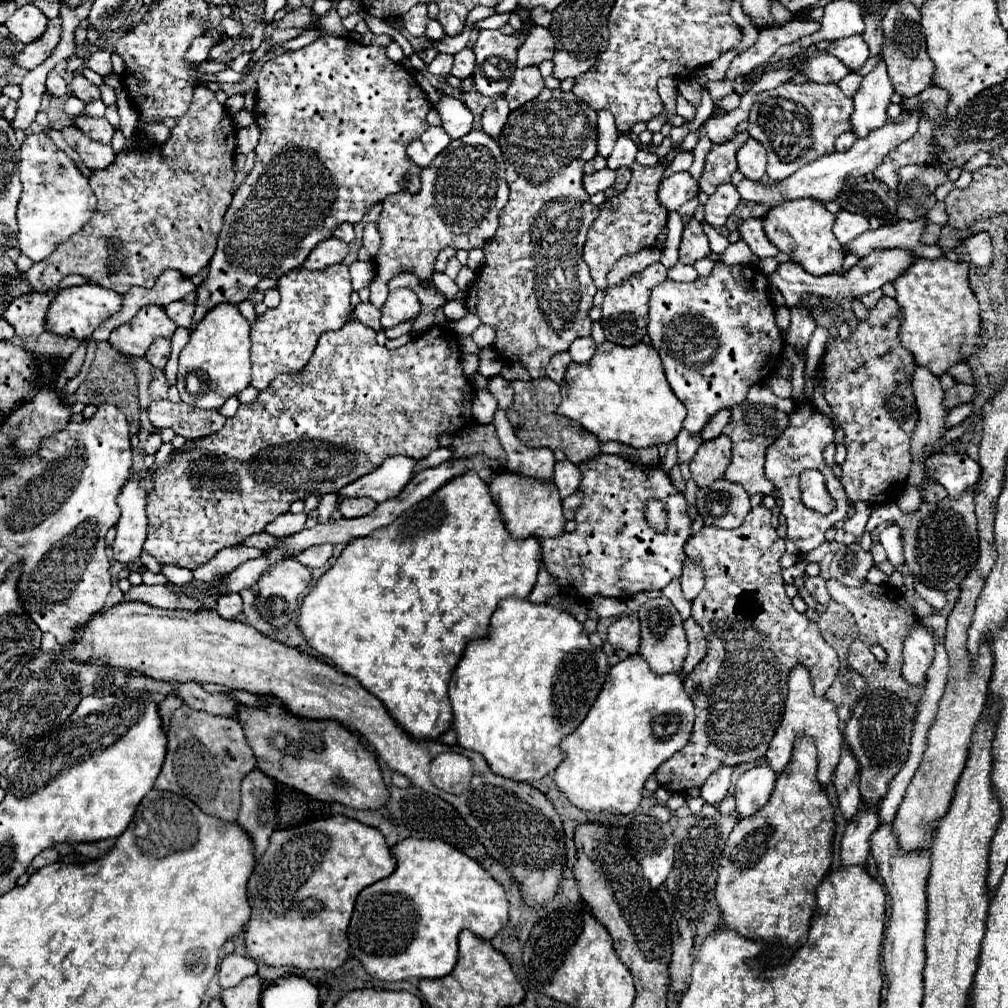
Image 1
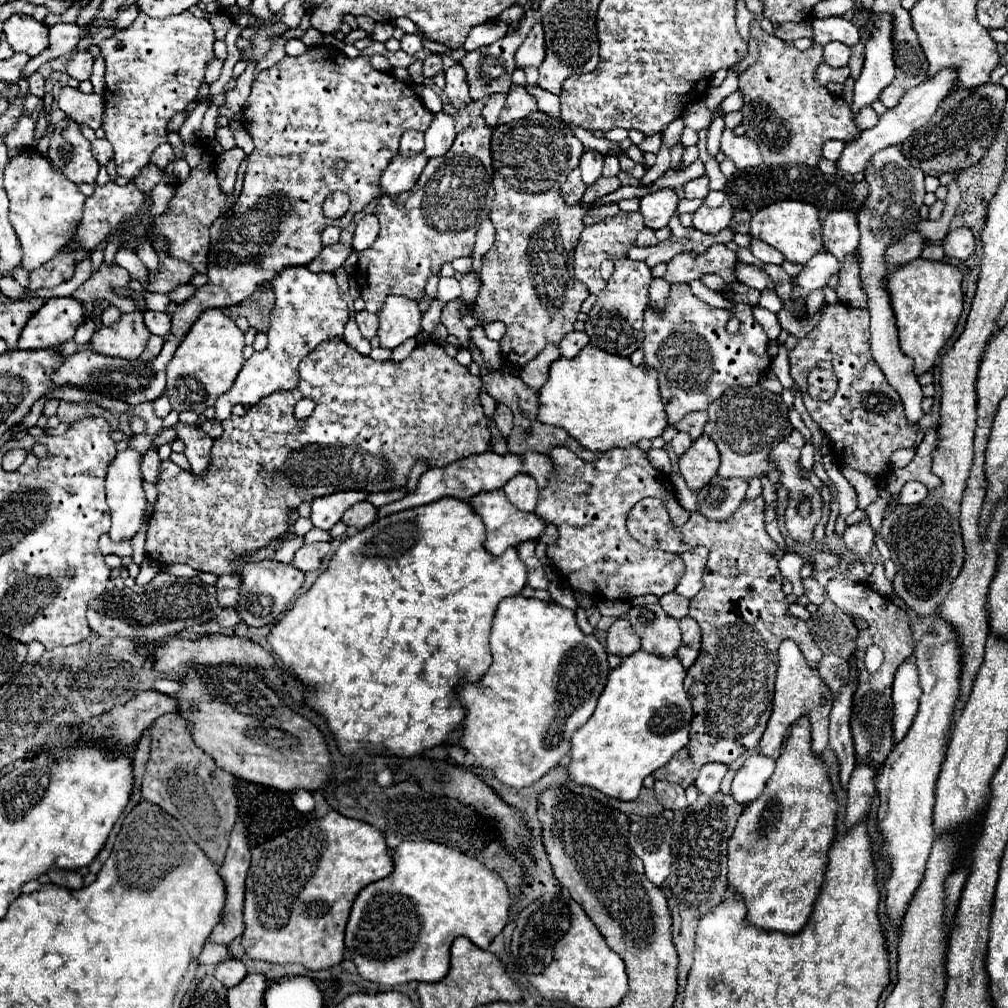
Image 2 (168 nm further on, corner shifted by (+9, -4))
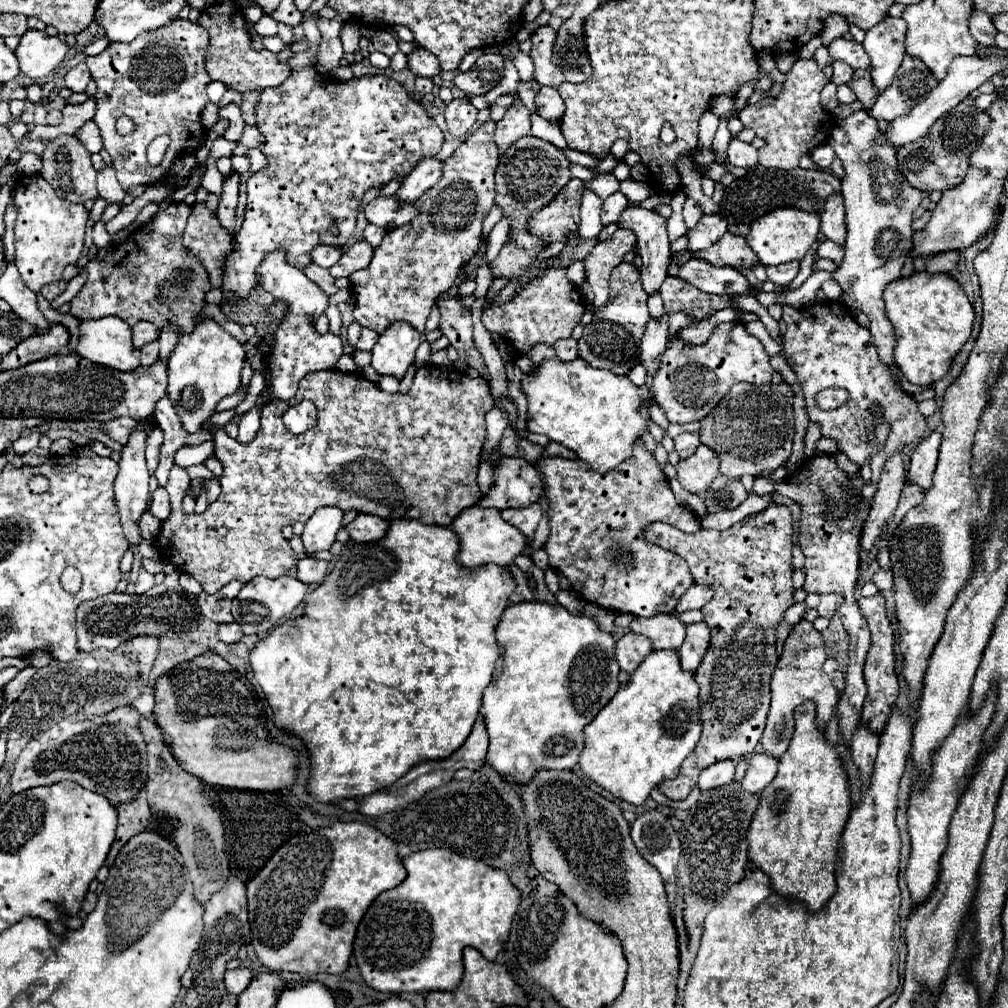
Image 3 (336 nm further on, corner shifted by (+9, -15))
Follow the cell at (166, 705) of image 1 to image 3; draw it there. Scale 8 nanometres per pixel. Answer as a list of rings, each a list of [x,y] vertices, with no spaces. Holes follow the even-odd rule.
[[[145,788],[139,790],[139,794],[129,800],[123,802],[119,808],[119,826],[117,826],[117,838],[109,850],[109,858],[107,858],[107,866],[113,864],[113,860],[117,858],[119,850],[125,846],[125,842],[135,836],[137,832],[145,830],[149,826],[151,820],[151,810],[147,806],[147,798],[145,798]]]

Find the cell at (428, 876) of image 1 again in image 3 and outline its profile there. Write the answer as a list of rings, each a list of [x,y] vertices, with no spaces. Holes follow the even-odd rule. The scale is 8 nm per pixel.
[[[421,850],[403,858],[407,878],[393,890],[379,894],[367,908],[359,922],[353,942],[353,956],[367,986],[379,992],[431,992],[453,990],[463,976],[461,952],[465,946],[473,946],[487,960],[495,960],[497,952],[509,938],[511,922],[519,906],[519,890],[505,878],[505,872],[487,868],[473,858],[463,858],[453,852]]]

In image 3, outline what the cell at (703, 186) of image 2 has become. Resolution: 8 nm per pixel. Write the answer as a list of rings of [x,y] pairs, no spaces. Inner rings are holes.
[[[687,198],[687,200],[685,200],[685,204],[683,204],[683,218],[685,218],[687,228],[691,230],[691,228],[699,222],[699,218],[701,218],[701,216],[703,216],[701,206],[697,206],[697,202],[695,202],[693,198]]]

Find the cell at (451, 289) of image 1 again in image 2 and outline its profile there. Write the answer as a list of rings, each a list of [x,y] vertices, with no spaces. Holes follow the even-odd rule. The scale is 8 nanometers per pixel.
[[[455,299],[455,301],[447,303],[443,313],[441,313],[441,323],[447,327],[449,335],[455,335],[459,339],[461,347],[467,347],[469,345],[469,329],[461,321],[459,305],[461,305],[461,299]]]

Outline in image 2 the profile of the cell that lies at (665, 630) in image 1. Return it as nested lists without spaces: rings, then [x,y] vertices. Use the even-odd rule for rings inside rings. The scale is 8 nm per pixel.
[[[659,603],[635,605],[627,613],[629,623],[641,637],[641,649],[657,655],[675,655],[681,645],[679,621],[669,617]]]

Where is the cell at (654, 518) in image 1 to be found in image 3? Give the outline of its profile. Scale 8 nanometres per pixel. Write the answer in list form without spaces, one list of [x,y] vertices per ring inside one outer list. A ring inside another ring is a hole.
[[[771,504],[765,510],[747,516],[727,530],[701,528],[699,532],[687,534],[665,522],[651,522],[645,528],[645,540],[649,544],[665,548],[681,556],[687,562],[695,584],[707,586],[715,592],[713,598],[701,610],[703,622],[711,630],[711,642],[701,666],[695,672],[695,680],[699,684],[699,716],[701,716],[703,732],[701,732],[699,744],[681,766],[679,776],[675,780],[663,780],[657,786],[659,792],[663,792],[669,800],[685,800],[687,794],[695,788],[697,776],[703,768],[723,762],[723,760],[747,758],[755,752],[755,746],[761,740],[767,712],[769,712],[769,700],[771,700],[769,682],[777,664],[777,650],[775,650],[777,628],[783,622],[785,610],[793,604],[795,588],[791,582],[791,576],[793,576],[791,534],[793,534],[791,512],[787,506],[779,506],[779,504]]]

